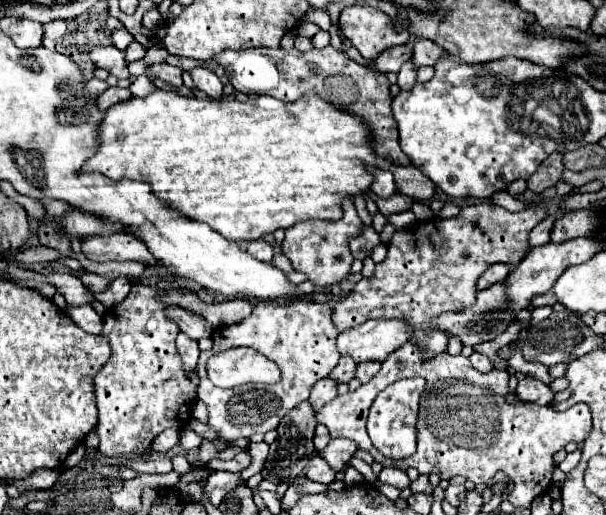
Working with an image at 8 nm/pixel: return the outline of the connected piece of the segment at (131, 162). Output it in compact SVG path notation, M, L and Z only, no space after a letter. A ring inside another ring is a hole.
M154 90L152 94L148 94L146 98L132 98L130 102L120 102L114 104L110 110L106 110L104 114L104 122L100 126L100 138L102 138L102 146L98 148L96 156L90 158L82 170L86 172L102 172L104 176L112 178L112 180L122 180L122 178L130 178L130 180L142 180L148 182L154 190L154 194L160 200L166 200L174 210L178 210L180 214L198 220L198 222L206 222L212 230L216 230L218 234L222 234L228 240L258 240L266 234L272 234L278 228L290 228L298 222L304 220L340 220L342 218L342 202L346 198L356 198L360 194L366 194L374 182L372 172L368 170L368 166L380 168L380 170L390 170L394 174L394 182L396 182L396 192L410 196L414 200L432 200L436 194L434 184L416 168L416 166L402 166L396 162L390 162L386 158L380 158L374 148L372 148L372 134L370 128L364 126L362 118L358 118L356 114L344 112L336 106L332 106L330 102L326 102L324 98L318 98L316 94L308 92L306 96L302 96L298 102L282 102L276 100L272 96L252 96L246 102L238 102L238 100L200 100L196 96L180 96L178 92L166 92L166 90Z

